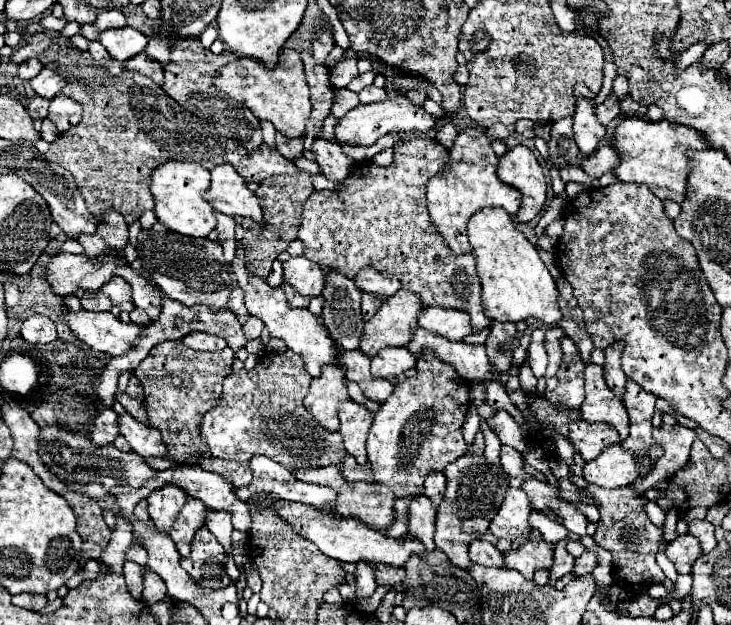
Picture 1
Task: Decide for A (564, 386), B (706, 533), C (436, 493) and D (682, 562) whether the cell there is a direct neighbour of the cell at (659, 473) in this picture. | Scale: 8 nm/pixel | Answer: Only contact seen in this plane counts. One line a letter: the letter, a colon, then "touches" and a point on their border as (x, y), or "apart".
A: apart
B: apart
C: apart
D: apart

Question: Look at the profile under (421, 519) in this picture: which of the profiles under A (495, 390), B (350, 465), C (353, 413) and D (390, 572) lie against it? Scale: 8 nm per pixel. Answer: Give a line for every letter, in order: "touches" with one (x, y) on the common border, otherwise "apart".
A: apart
B: apart
C: apart
D: apart

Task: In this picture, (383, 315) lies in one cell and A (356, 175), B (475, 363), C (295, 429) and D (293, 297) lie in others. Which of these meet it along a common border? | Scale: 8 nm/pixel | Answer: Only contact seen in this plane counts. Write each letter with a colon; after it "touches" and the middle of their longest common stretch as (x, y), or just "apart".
A: touches (415, 293)
B: touches (413, 336)
C: apart
D: apart

